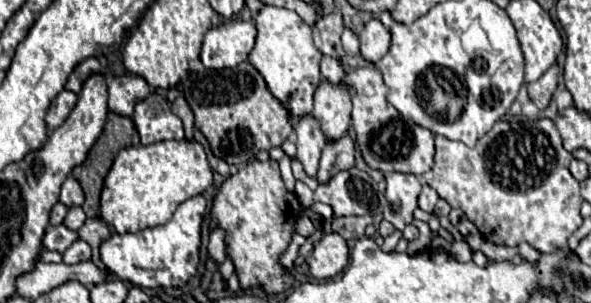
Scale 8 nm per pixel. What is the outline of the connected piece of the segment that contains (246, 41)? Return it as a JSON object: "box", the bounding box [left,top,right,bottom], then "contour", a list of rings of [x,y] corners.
{"box":[201,20,255,70],"contour":[[[229,20],[209,28],[201,48],[203,66],[213,70],[239,66],[253,50],[255,36],[255,24],[245,20]]]}

